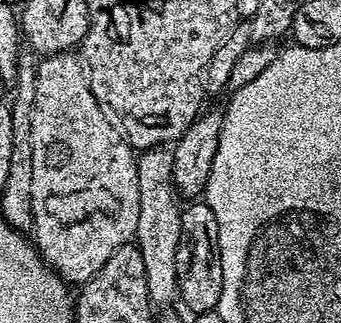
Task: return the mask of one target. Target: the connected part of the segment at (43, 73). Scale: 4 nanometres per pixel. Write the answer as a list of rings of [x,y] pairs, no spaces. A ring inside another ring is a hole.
[[[72,51],[46,55],[37,65],[35,110],[31,114],[31,210],[31,236],[41,259],[70,286],[86,284],[115,250],[137,235],[139,178],[135,149],[95,98],[82,57]]]

